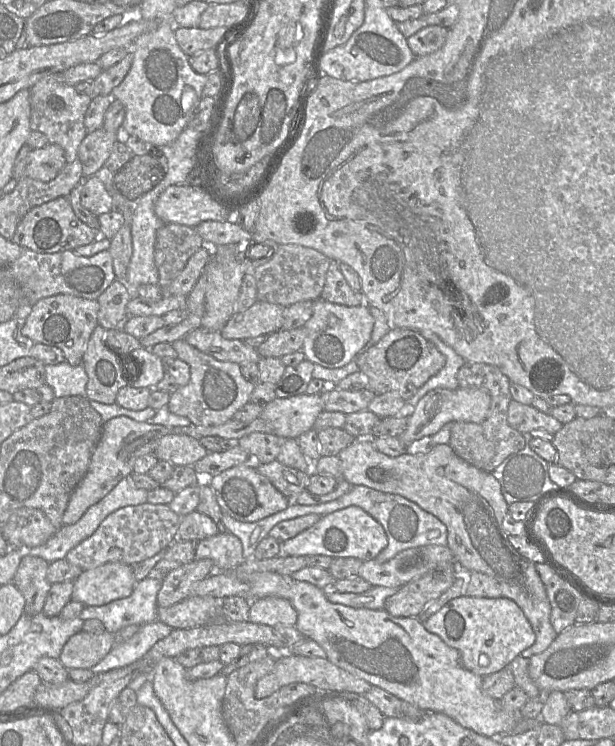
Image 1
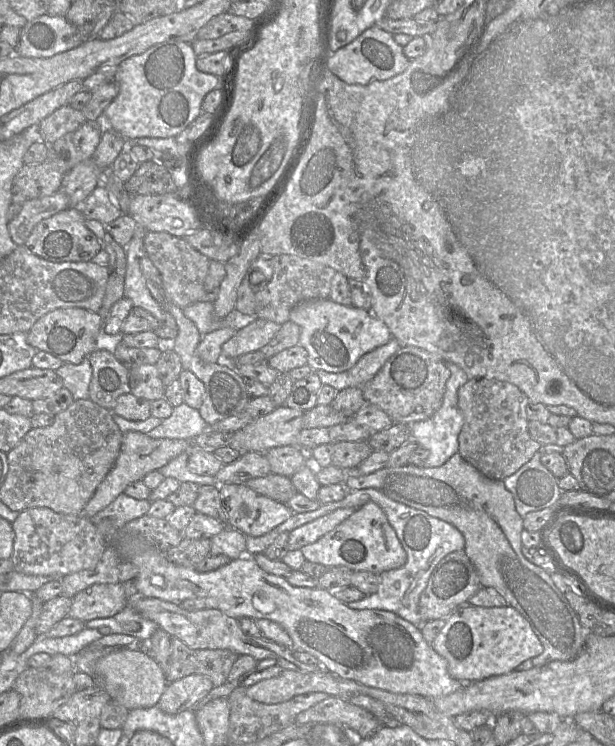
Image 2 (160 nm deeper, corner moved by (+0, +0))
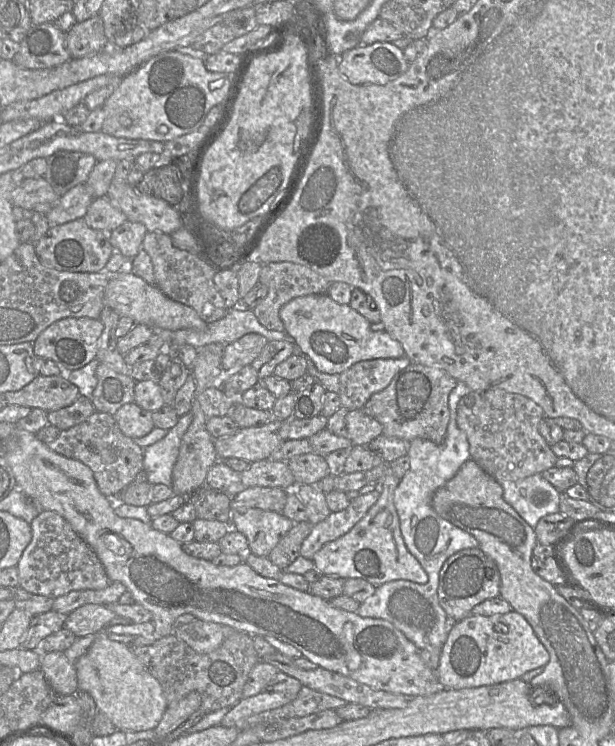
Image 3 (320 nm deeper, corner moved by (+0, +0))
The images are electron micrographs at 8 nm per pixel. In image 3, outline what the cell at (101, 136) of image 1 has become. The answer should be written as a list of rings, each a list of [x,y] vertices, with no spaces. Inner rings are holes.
[[[79,184],[64,195],[60,196],[56,204],[46,213],[49,226],[65,224],[84,218],[93,198],[87,191],[85,184]]]

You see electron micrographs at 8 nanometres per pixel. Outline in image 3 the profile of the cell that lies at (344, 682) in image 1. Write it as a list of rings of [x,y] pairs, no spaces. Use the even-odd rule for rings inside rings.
[[[263,691],[255,696],[242,698],[225,714],[221,720],[221,725],[236,727],[239,721],[254,714],[282,707],[296,699],[296,697],[297,695]]]

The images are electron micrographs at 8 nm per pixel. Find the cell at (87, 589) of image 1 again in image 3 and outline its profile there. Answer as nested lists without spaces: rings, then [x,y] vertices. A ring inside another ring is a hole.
[[[86,604],[71,612],[64,623],[64,628],[76,637],[98,634],[116,617],[116,614],[106,605]]]

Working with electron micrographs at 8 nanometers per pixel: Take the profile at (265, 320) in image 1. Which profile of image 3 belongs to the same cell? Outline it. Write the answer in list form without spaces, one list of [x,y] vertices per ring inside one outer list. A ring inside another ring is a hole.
[[[248,333],[225,346],[222,357],[223,374],[251,365],[267,343],[268,340],[264,336]]]

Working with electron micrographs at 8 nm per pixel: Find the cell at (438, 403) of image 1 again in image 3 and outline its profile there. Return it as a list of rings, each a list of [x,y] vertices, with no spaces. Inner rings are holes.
[[[387,465],[382,480],[376,484],[380,493],[377,502],[367,514],[340,538],[326,543],[313,557],[315,568],[323,575],[342,579],[364,579],[378,587],[394,580],[409,580],[419,584],[428,581],[428,574],[409,552],[400,529],[394,505],[394,492],[401,479]]]

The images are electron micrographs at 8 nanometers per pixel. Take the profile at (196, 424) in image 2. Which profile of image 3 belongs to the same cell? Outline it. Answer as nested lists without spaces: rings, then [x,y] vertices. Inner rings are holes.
[[[192,411],[179,417],[178,423],[168,430],[160,441],[143,450],[143,470],[151,485],[172,487],[172,472],[180,452],[182,438],[193,421]]]

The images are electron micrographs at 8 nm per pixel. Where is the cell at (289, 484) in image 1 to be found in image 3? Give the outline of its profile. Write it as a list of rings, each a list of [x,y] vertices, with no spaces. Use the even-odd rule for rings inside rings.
[[[248,487],[233,497],[231,509],[234,506],[246,506],[282,513],[288,494],[289,490],[278,487]]]

